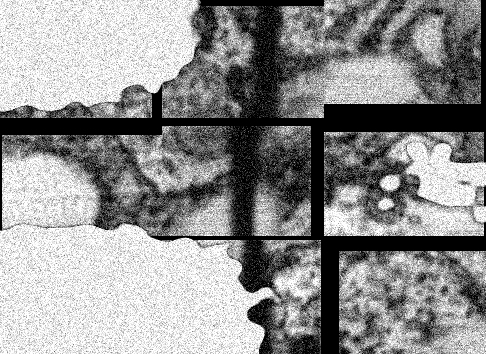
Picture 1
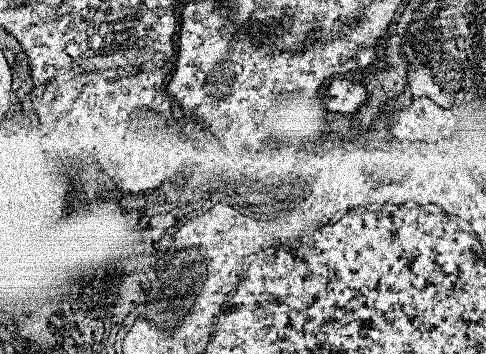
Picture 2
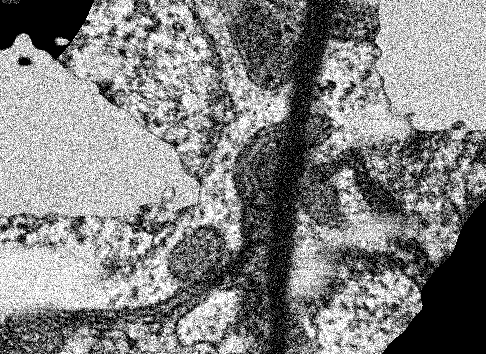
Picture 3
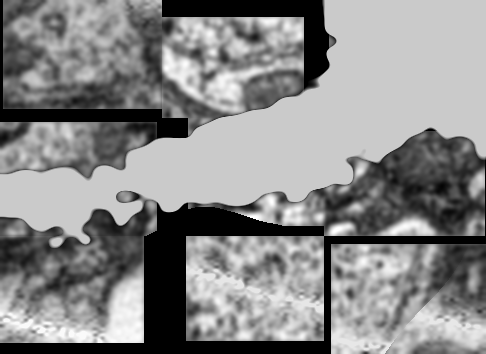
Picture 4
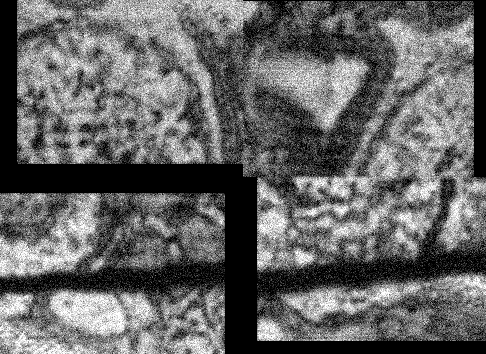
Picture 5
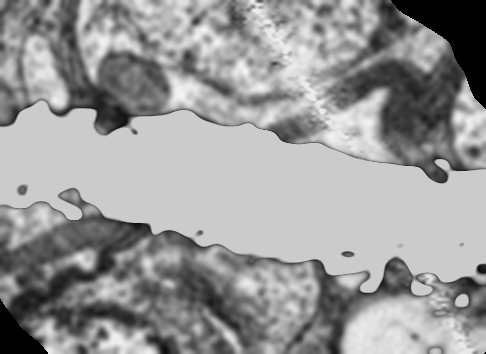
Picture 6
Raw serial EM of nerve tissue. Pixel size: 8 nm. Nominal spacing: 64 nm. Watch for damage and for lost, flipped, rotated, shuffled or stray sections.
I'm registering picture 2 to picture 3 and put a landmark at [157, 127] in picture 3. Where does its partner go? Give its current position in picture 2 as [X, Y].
[315, 291]

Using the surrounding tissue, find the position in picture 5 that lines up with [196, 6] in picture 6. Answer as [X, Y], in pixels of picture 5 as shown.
[79, 97]

